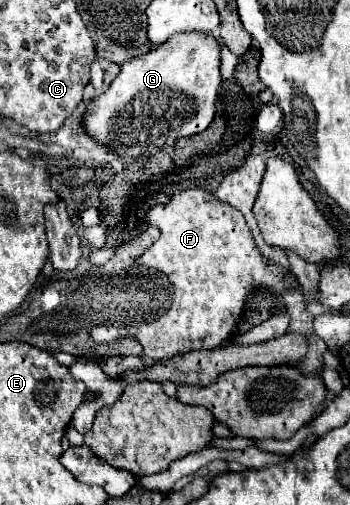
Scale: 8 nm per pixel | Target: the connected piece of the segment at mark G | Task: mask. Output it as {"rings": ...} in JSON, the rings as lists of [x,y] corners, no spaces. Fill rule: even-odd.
{"rings":[[[201,32],[173,34],[163,46],[125,62],[111,86],[89,102],[81,124],[89,138],[113,146],[121,158],[141,156],[149,152],[151,134],[155,148],[161,148],[206,130],[215,116],[219,84],[217,38]],[[185,86],[193,86],[193,96]]]}

